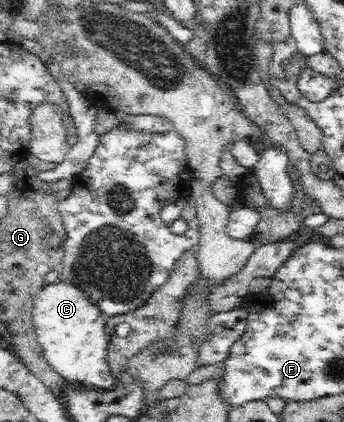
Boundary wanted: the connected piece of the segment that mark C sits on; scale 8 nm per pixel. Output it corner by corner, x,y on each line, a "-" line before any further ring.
58,280
36,293
32,305
35,335
50,367
68,383
98,390
114,388
114,375
107,362
110,337
105,326
108,316
90,301
86,292

